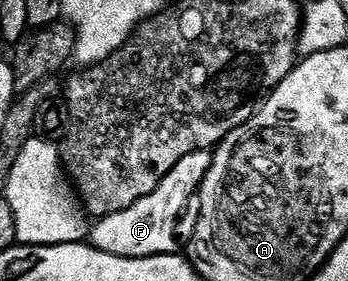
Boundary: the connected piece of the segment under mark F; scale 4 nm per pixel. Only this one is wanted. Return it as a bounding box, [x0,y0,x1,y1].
[90,150,212,258]

